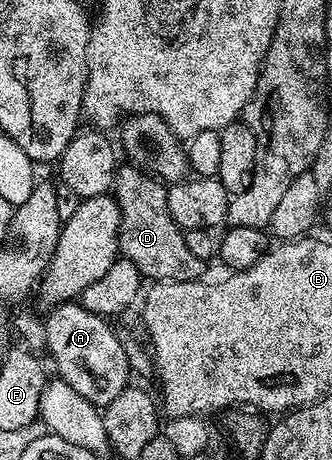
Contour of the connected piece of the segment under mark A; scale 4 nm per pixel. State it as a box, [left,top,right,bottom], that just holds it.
[43,301,131,408]

